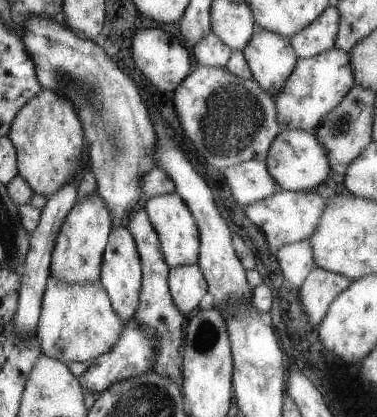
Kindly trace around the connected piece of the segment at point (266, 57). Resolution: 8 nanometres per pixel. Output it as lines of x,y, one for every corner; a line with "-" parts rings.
256,30
241,49
253,80
271,97
284,85
297,57
289,38
266,30

